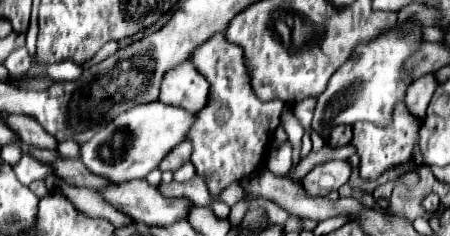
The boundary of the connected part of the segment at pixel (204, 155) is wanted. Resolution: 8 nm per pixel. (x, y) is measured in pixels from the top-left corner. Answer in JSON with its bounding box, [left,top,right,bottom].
[188,33,284,195]

